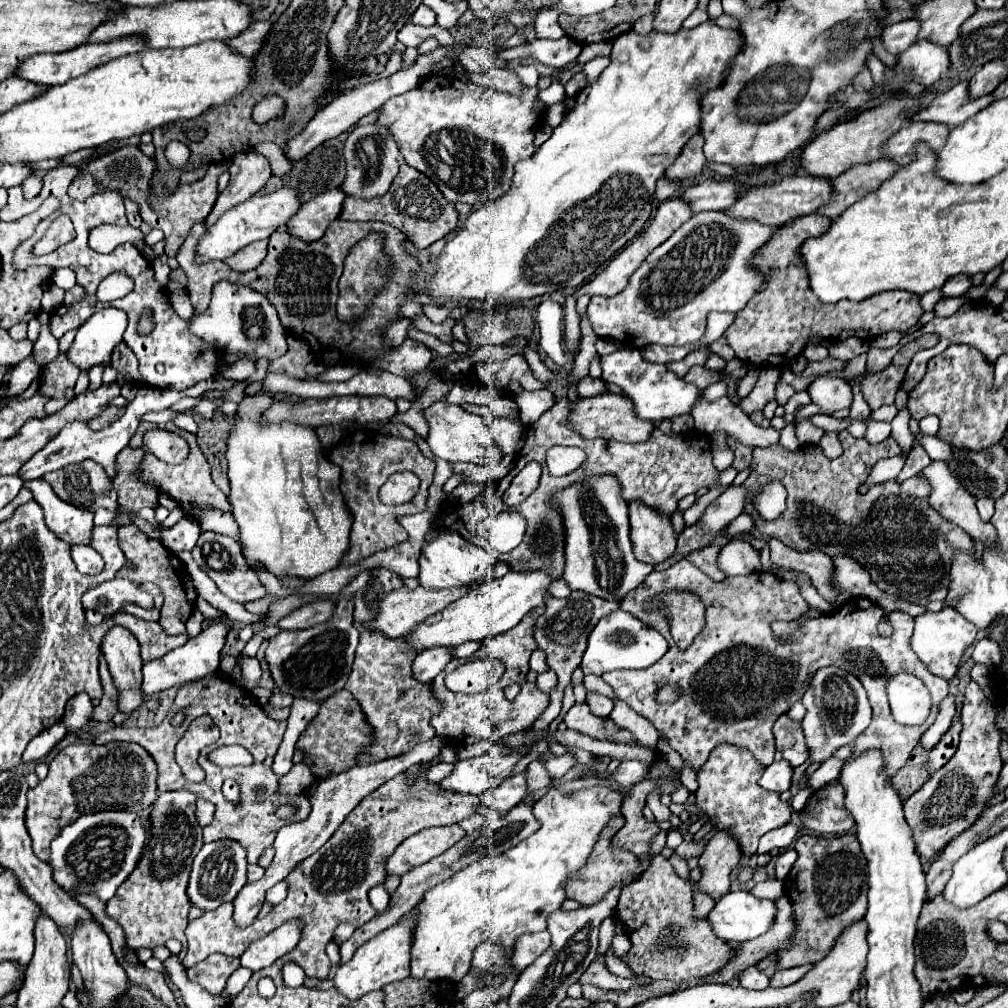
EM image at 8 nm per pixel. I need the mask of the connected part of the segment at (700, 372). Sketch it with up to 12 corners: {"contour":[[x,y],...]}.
{"contour":[[692,366],[684,376],[686,382],[706,390],[720,382],[724,370]]}

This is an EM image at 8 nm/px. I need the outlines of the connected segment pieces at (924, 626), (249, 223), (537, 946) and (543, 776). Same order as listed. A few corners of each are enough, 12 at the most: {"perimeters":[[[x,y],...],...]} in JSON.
{"perimeters":[[[944,608],[914,618],[910,646],[949,681],[976,626]],[[280,188],[224,212],[198,240],[196,264],[270,238],[300,210]],[[522,934],[512,966],[524,970],[550,946],[550,934]],[[532,760],[526,770],[528,792],[546,788],[552,778],[542,760]]]}

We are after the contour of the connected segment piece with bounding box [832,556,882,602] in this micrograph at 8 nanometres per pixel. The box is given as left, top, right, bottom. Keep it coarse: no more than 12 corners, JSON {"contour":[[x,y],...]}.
{"contour":[[832,558],[840,590],[876,602],[882,590],[854,558]]}

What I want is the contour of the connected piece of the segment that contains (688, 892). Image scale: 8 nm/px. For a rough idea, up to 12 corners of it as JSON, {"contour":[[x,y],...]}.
{"contour":[[654,856],[624,886],[622,962],[652,980],[718,972],[734,948],[694,920],[692,884]]}

